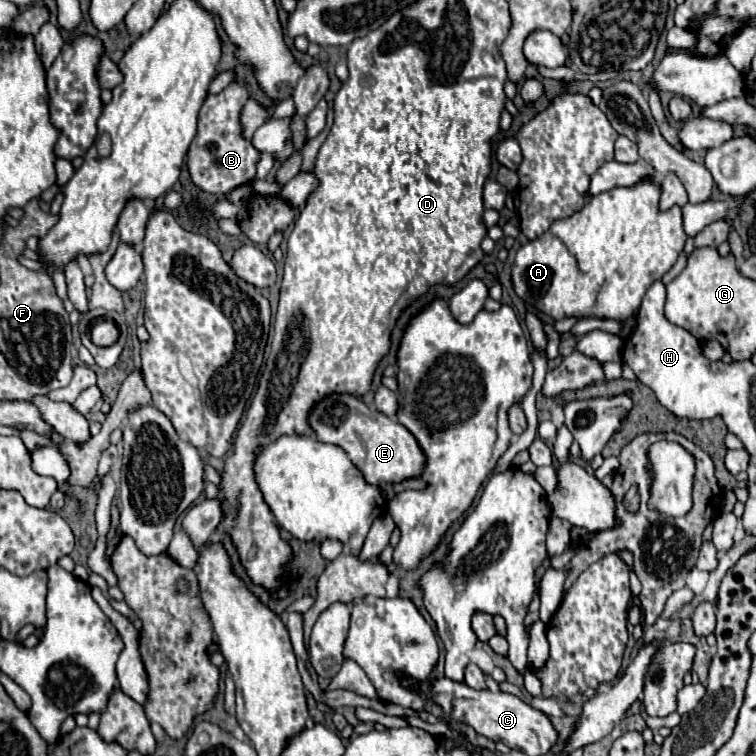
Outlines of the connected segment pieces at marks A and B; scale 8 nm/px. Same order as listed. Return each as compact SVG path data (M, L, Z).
M654 180L638 182L632 188L614 188L594 196L584 204L582 210L570 218L556 220L548 232L540 238L528 240L514 258L512 282L518 296L532 302L542 314L562 320L566 316L584 318L614 318L624 320L636 314L648 286L660 280L676 262L684 248L686 234L682 228L682 208L672 206L672 210L660 210L660 184Z
M230 82L230 86L224 88L222 92L210 94L200 110L198 134L188 148L186 166L188 166L192 182L208 194L228 194L230 190L244 186L244 184L252 184L256 180L256 164L260 160L260 152L252 146L252 142L248 138L242 136L242 122L240 122L240 114L242 114L242 108L248 102L248 98L250 98L248 90L240 82Z

